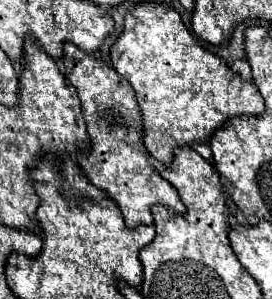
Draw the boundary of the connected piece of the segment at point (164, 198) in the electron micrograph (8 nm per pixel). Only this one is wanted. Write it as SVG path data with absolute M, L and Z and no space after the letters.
M65 43L63 63L67 69L67 79L77 89L81 99L83 119L93 145L89 153L79 153L79 167L87 179L115 201L131 229L139 225L153 225L151 207L155 203L185 215L187 209L179 199L177 189L151 165L151 155L143 145L143 115L129 81L105 61L83 53L73 43Z

